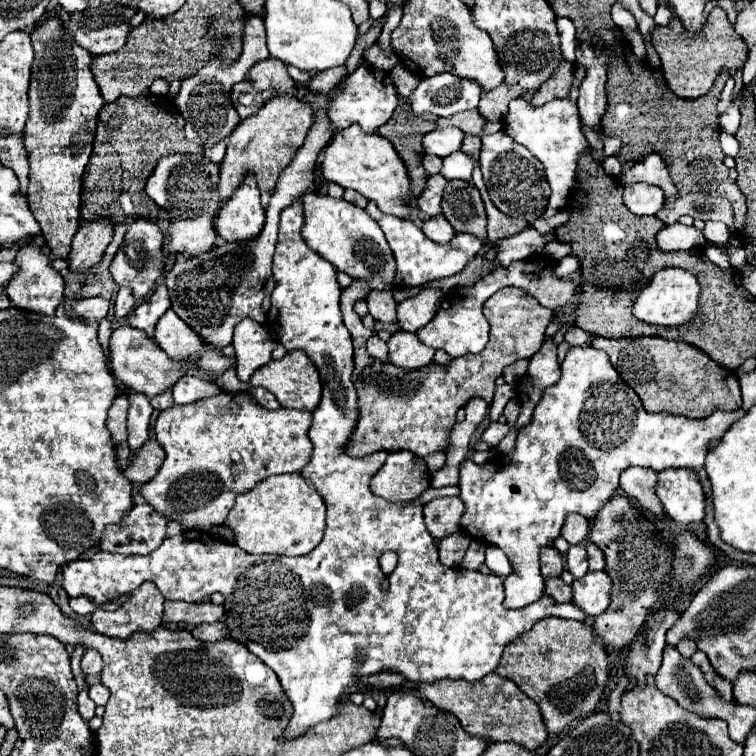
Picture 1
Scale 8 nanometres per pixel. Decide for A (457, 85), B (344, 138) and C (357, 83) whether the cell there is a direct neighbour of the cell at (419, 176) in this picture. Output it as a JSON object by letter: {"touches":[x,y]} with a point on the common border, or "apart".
{"A":{"touches":[419,114]},"B":{"touches":[401,161]},"C":{"touches":[390,117]}}

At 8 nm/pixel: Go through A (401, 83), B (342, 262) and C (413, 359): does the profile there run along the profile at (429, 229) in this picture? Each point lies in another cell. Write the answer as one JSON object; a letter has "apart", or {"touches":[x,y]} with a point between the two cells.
{"A":"apart","B":"apart","C":"apart"}

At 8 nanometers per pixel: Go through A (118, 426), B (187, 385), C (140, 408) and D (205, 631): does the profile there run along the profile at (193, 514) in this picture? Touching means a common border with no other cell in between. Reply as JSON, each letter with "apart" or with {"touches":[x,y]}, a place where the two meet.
{"A":"apart","B":{"touches":[198,399]},"C":{"touches":[152,421]},"D":"apart"}

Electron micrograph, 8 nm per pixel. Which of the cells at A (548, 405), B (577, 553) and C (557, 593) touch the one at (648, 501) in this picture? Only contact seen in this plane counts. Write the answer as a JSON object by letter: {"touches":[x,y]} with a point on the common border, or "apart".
{"A":{"touches":[630,467]},"B":"apart","C":"apart"}

